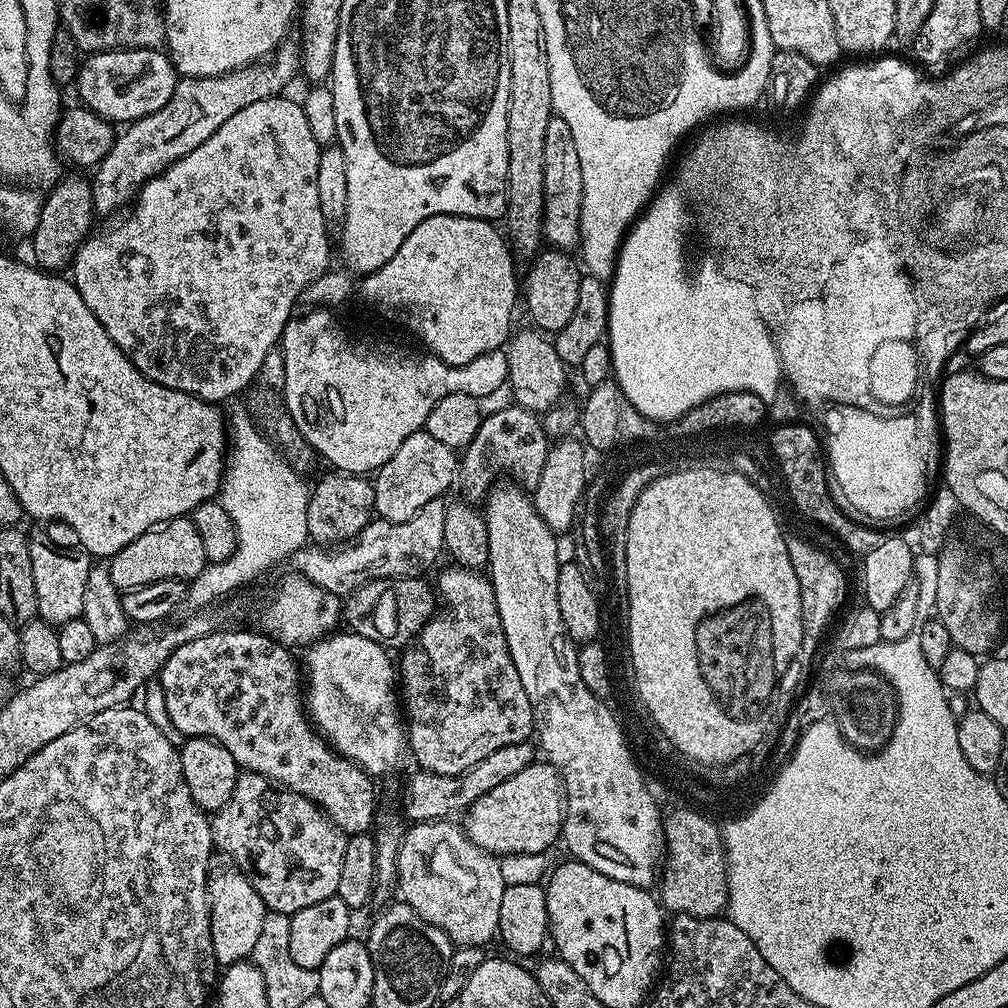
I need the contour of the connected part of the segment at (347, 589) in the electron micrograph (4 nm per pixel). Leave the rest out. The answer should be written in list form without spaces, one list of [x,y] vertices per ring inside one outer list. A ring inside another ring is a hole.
[[[431,500],[406,522],[392,524],[373,518],[351,542],[340,547],[305,546],[291,553],[290,564],[295,571],[314,582],[322,590],[346,598],[367,580],[395,580],[398,576],[420,576],[445,551],[443,527],[446,519],[445,501]]]

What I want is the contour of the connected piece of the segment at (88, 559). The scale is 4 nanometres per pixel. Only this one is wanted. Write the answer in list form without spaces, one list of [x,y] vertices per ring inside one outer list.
[[[32,532],[28,538],[30,562],[34,562],[34,590],[38,590],[39,619],[53,626],[79,620],[82,617],[82,601],[86,591],[86,578],[90,574],[94,560],[87,552],[59,548],[44,532]]]

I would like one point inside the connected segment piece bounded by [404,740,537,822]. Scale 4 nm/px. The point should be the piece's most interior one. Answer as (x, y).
(428, 796)

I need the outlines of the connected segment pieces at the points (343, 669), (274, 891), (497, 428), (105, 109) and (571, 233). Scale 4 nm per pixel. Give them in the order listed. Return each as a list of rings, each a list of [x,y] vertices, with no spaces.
[[[347,630],[337,631],[335,634],[329,634],[323,640],[316,641],[307,649],[308,652],[302,656],[302,668],[305,673],[312,675],[312,685],[306,688],[306,711],[310,717],[311,723],[318,726],[318,731],[325,740],[331,744],[333,750],[345,760],[354,762],[362,771],[367,772],[373,778],[384,776],[387,772],[392,772],[400,764],[400,759],[406,756],[406,728],[402,723],[402,704],[398,699],[398,668],[390,657],[389,649],[383,648],[378,642],[370,642],[370,638],[362,638],[358,634]]]
[[[241,771],[230,802],[210,823],[213,845],[234,858],[270,912],[291,914],[336,895],[348,836],[310,798],[289,792],[257,772]]]
[[[519,406],[512,408],[500,408],[497,412],[492,412],[481,419],[478,426],[478,434],[463,449],[462,459],[458,464],[458,480],[462,485],[464,483],[463,495],[469,501],[480,502],[487,497],[490,489],[493,487],[496,472],[509,472],[513,476],[515,483],[525,490],[531,490],[538,486],[538,478],[542,478],[542,466],[546,466],[548,449],[550,447],[550,437],[544,433],[544,421],[537,413],[526,410]]]
[[[112,49],[91,53],[82,63],[76,90],[83,107],[112,124],[129,124],[162,109],[177,88],[180,75],[161,49]]]
[[[553,114],[546,122],[546,142],[542,157],[542,186],[544,187],[544,240],[553,249],[572,250],[580,243],[580,215],[582,214],[582,166],[578,146],[570,126]]]

